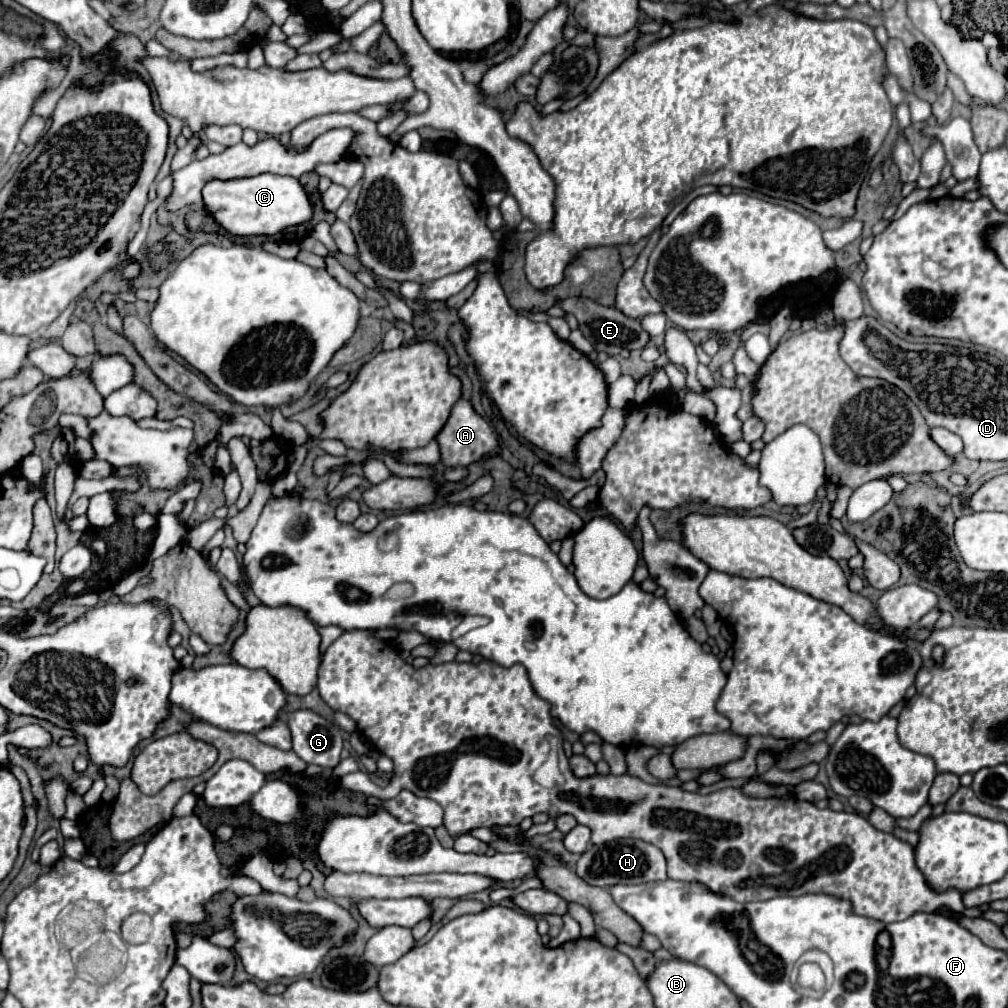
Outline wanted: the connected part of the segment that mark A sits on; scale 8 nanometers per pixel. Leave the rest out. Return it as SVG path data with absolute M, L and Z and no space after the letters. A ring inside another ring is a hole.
M463 398L453 406L447 424L445 424L443 430L437 434L437 442L439 442L439 446L441 446L441 462L449 466L449 472L445 474L445 478L451 480L451 482L457 482L457 480L461 480L461 478L467 474L467 464L479 460L483 454L495 456L495 454L499 452L497 434L495 434L493 428L473 410L471 402L463 400Z

